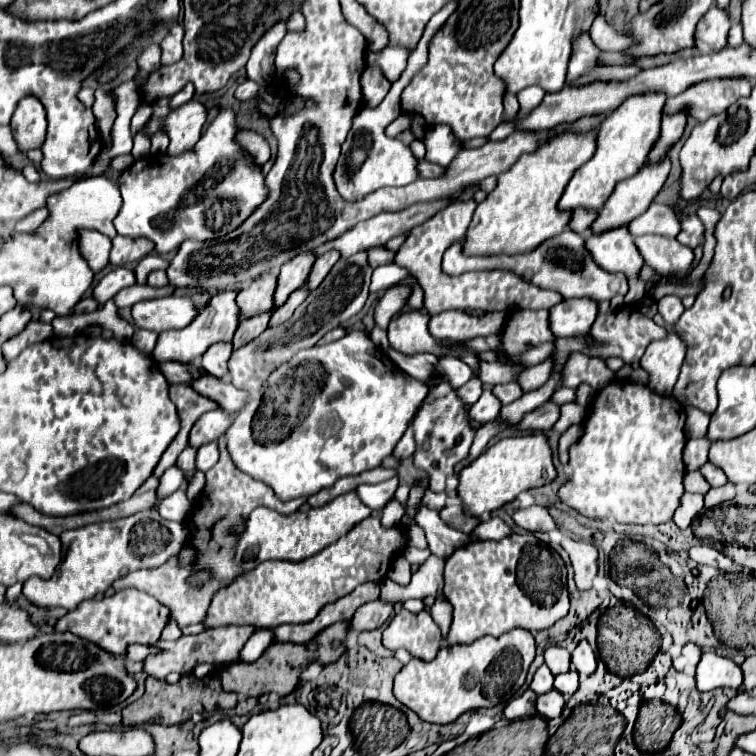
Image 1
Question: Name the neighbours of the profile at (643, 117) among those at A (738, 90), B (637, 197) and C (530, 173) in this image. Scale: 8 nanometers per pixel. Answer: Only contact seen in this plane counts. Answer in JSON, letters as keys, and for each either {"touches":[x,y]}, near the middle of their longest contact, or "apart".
{"A":{"touches":[664,105]},"B":{"touches":[621,181]},"C":{"touches":[574,172]}}

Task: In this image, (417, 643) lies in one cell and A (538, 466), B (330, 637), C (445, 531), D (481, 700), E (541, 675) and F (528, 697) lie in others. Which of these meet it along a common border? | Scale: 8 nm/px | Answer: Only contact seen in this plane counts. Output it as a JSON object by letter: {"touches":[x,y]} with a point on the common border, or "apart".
{"A":"apart","B":"apart","C":"apart","D":{"touches":[431,659]},"E":"apart","F":"apart"}

